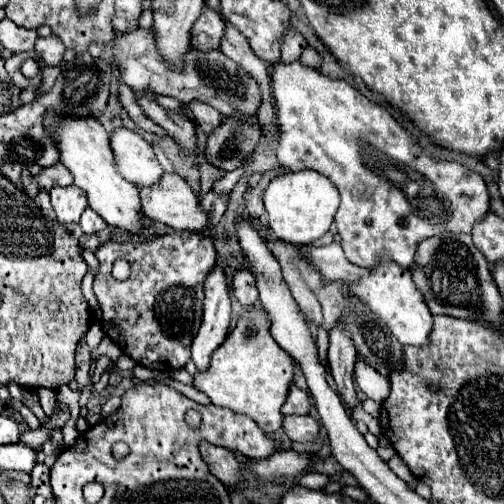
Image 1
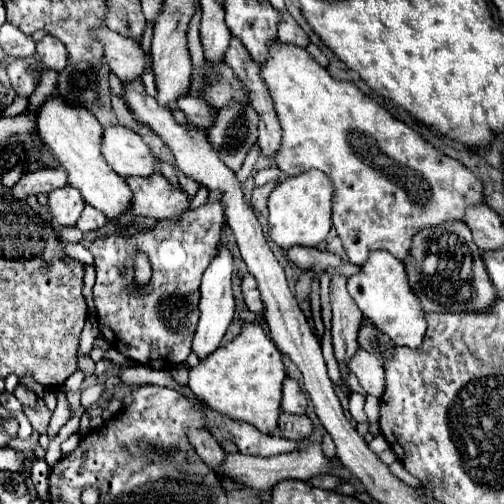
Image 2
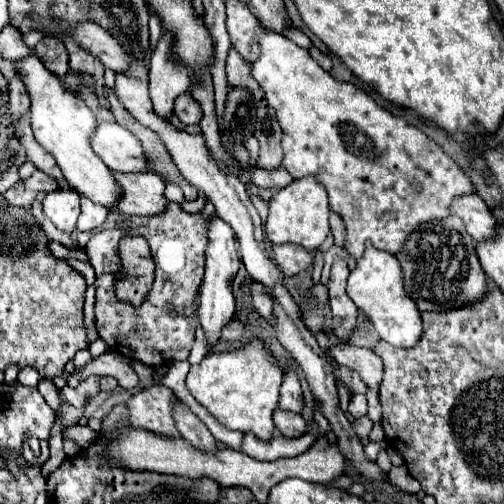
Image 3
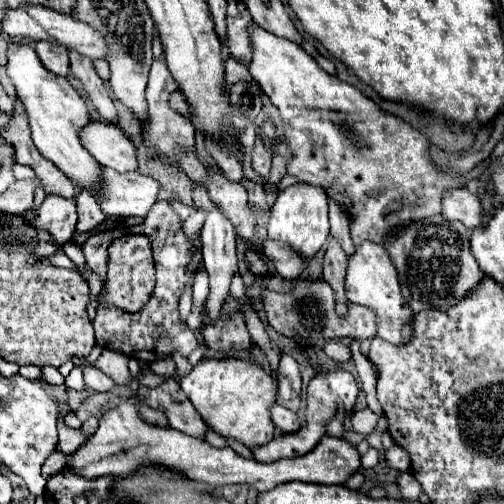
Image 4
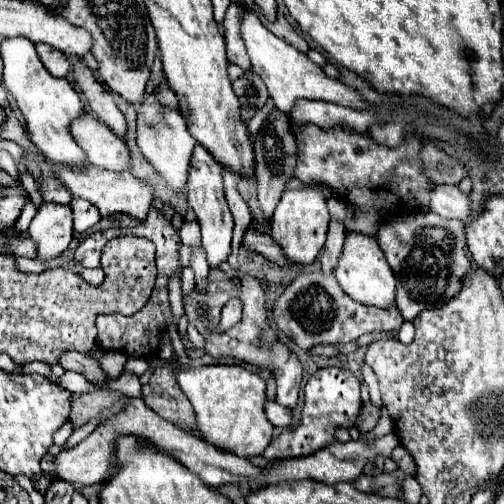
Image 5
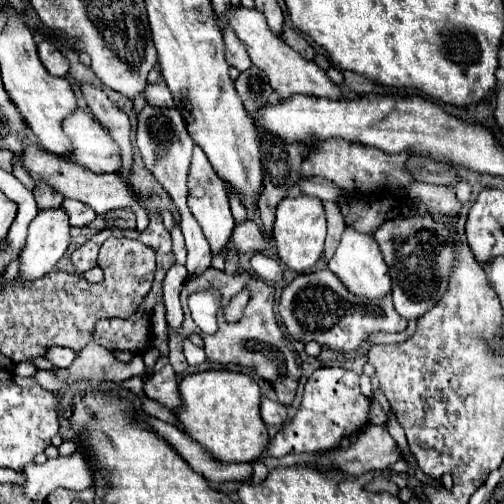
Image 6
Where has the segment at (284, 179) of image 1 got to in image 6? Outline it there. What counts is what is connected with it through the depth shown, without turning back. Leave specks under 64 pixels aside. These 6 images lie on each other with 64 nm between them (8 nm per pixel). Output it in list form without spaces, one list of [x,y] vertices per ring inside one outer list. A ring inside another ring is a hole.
[[[298,194],[296,198],[284,198],[276,210],[276,220],[272,228],[272,238],[278,248],[278,256],[284,264],[288,264],[296,272],[310,270],[316,260],[324,252],[324,238],[326,238],[326,218],[322,200],[308,194]]]

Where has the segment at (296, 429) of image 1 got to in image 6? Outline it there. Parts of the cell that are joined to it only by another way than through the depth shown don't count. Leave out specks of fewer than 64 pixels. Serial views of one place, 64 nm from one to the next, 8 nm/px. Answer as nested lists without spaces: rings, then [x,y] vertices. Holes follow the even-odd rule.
[[[264,398],[264,400],[262,400],[262,418],[264,418],[264,422],[266,422],[268,426],[274,426],[274,424],[280,426],[280,424],[286,422],[288,410],[286,410],[286,406],[282,406],[280,402],[272,402],[272,400]]]

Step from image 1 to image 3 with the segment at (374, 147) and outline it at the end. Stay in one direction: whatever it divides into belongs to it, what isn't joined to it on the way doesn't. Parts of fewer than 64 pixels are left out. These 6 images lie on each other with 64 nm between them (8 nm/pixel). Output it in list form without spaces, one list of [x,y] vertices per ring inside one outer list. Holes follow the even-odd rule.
[[[266,32],[264,38],[260,38],[260,48],[262,56],[252,64],[252,76],[266,92],[266,100],[276,110],[278,122],[284,130],[282,168],[292,178],[304,178],[308,174],[320,178],[328,190],[332,210],[344,222],[346,250],[352,258],[362,258],[366,242],[390,254],[402,252],[402,246],[420,224],[450,216],[450,204],[456,196],[476,192],[470,176],[444,154],[434,140],[410,126],[404,118],[392,116],[354,84],[332,78],[318,66],[306,48],[296,46],[292,40],[276,32]]]

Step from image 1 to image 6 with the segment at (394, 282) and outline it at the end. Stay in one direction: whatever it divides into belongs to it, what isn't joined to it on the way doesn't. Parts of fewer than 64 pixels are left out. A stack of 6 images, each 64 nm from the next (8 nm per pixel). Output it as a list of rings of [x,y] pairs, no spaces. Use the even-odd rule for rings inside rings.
[[[348,226],[344,230],[342,240],[340,240],[340,246],[338,246],[336,254],[332,256],[332,260],[328,262],[328,268],[340,278],[340,282],[354,296],[368,298],[368,300],[380,300],[380,298],[384,298],[384,296],[388,296],[392,292],[390,272],[388,272],[388,266],[386,266],[386,262],[382,258],[382,252],[380,252],[374,236],[360,234],[352,226]]]

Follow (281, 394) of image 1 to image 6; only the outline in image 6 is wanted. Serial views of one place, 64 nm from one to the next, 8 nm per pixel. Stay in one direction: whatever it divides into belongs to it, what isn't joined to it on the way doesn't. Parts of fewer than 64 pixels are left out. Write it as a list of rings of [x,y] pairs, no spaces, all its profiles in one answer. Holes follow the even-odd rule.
[[[230,370],[184,374],[180,382],[180,396],[184,400],[184,408],[176,414],[176,420],[184,426],[186,434],[198,444],[204,444],[216,460],[252,462],[260,458],[270,436],[268,426],[260,416],[260,386],[252,376]]]

